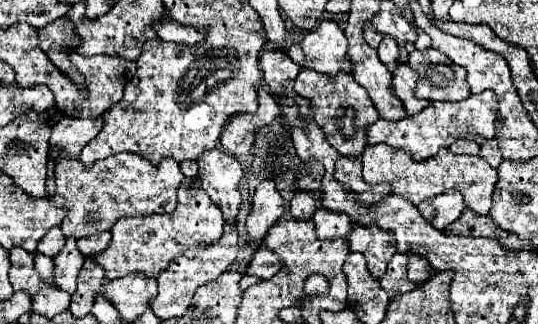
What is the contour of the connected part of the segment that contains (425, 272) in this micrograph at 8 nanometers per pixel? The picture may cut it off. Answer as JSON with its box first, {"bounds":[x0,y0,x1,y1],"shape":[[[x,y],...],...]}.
{"bounds":[408,254,436,286],"shape":[[[412,254],[412,262],[408,262],[408,280],[410,282],[416,282],[416,286],[422,286],[434,274],[436,274],[436,270],[430,266],[430,262],[426,258]]]}

